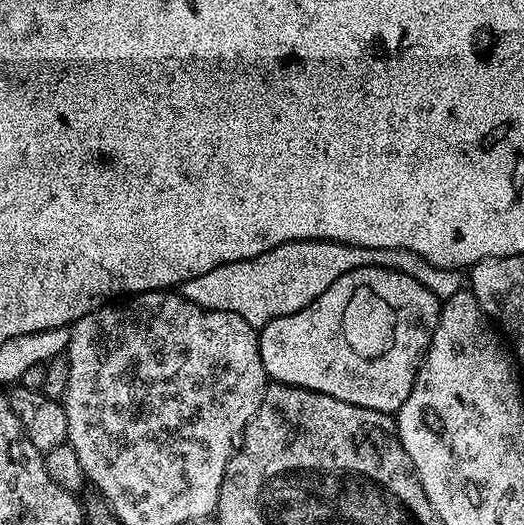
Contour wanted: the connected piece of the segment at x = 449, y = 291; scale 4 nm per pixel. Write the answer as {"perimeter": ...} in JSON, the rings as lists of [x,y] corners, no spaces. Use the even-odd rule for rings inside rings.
{"perimeter":[[[308,240],[286,242],[256,258],[221,264],[221,268],[213,268],[213,272],[205,272],[205,276],[193,276],[193,280],[184,282],[181,293],[193,304],[203,306],[206,310],[228,310],[240,314],[249,325],[262,328],[274,318],[289,316],[313,304],[313,300],[317,300],[317,296],[321,296],[321,292],[325,292],[333,280],[362,266],[380,266],[405,276],[413,276],[413,280],[425,284],[425,288],[429,288],[429,292],[436,294],[440,300],[452,298],[465,286],[465,278],[460,271],[429,264],[429,260],[417,256],[417,252]]]}

